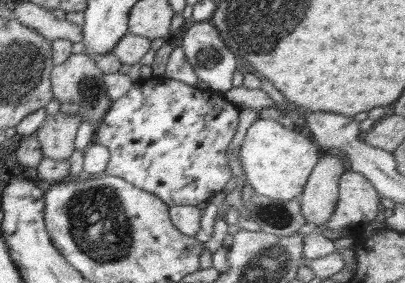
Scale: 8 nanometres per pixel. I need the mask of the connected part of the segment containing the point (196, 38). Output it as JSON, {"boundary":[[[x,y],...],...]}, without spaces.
{"boundary":[[[195,21],[190,26],[185,26],[186,32],[181,40],[186,60],[192,65],[193,71],[208,88],[213,91],[225,93],[233,87],[233,74],[236,64],[240,61],[220,38],[218,29],[209,21]]]}

